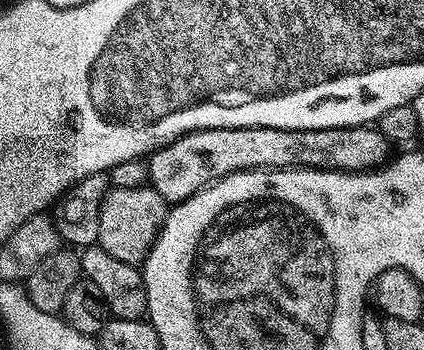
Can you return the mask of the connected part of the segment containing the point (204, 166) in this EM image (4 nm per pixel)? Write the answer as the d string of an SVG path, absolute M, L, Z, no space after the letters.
M366 125L363 127L328 127L327 129L275 129L274 127L220 127L219 129L207 129L206 131L192 131L189 135L181 135L175 141L171 141L166 147L160 147L158 151L148 156L149 183L161 196L166 204L176 205L184 199L190 199L196 191L202 191L209 184L218 179L233 175L237 171L259 171L262 169L280 169L282 167L320 167L327 171L367 171L374 167L382 166L390 158L391 145L383 137L383 133L377 131L376 126Z

